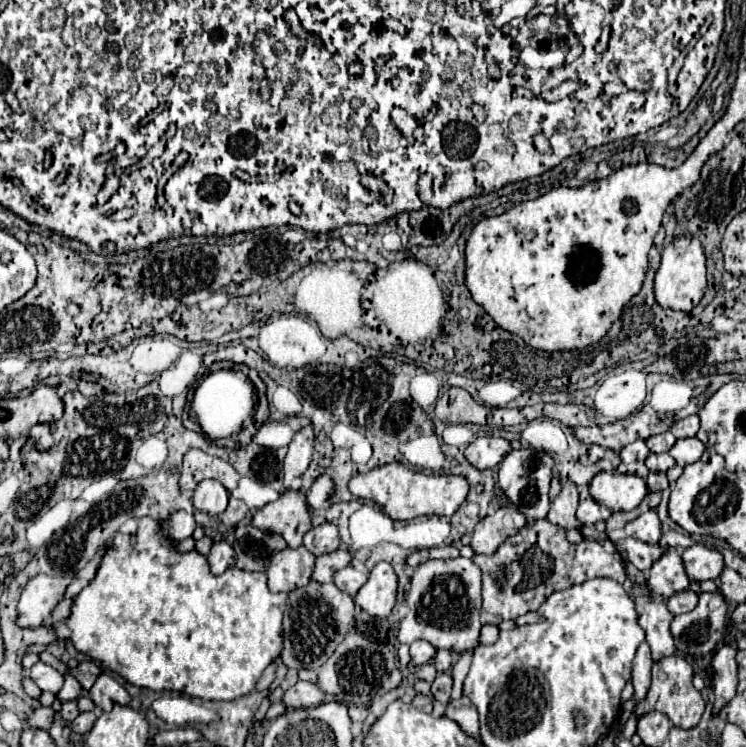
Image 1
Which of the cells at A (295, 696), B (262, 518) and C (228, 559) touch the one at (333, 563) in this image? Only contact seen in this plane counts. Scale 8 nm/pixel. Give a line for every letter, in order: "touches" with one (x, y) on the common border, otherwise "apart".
A: apart
B: apart
C: apart

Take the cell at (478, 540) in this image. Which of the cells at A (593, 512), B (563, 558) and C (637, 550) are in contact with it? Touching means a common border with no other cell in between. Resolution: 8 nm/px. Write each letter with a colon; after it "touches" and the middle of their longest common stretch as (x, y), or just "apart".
A: apart
B: touches (495, 549)
C: apart

